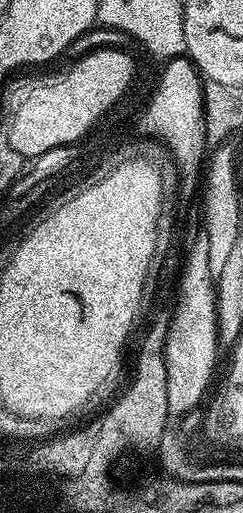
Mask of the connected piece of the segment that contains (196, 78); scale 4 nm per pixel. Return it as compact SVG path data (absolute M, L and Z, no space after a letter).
M182 55L164 62L165 70L157 81L157 90L148 98L149 116L148 128L164 134L165 139L172 145L181 166L185 169L185 176L180 179L182 190L198 188L197 176L203 173L203 162L207 157L205 142L205 113L204 95L202 93L203 77L196 65L188 56Z

